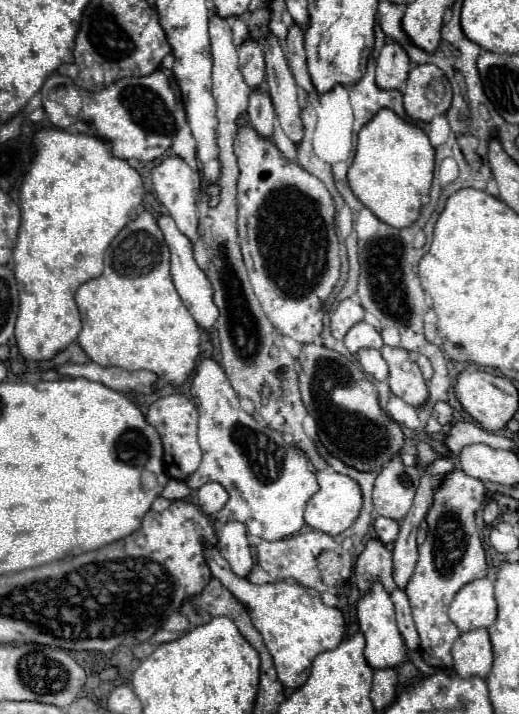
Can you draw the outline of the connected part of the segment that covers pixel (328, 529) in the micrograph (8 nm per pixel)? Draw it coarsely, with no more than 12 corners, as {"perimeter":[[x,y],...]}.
{"perimeter":[[319,470],[305,522],[337,536],[363,506],[351,476]]}

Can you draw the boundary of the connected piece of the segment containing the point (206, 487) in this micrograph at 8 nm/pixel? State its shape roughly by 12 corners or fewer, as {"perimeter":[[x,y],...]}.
{"perimeter":[[219,482],[197,490],[197,504],[207,516],[221,510],[229,494]]}

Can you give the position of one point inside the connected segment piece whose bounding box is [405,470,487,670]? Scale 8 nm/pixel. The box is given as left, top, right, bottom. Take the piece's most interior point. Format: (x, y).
(452, 555)

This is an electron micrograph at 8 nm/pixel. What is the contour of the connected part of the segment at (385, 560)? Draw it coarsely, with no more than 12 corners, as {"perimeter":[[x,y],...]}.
{"perimeter":[[371,538],[353,566],[357,586],[365,592],[381,582],[393,582],[391,552]]}

